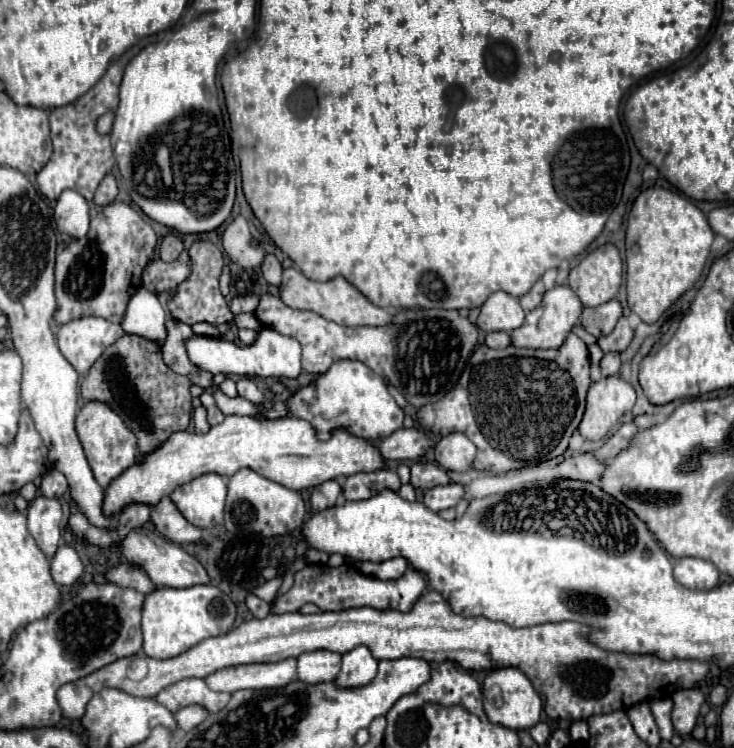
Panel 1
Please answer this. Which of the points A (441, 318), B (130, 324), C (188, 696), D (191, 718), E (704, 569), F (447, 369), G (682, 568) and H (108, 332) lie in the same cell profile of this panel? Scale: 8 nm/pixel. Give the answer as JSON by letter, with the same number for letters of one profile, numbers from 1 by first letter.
{"A":1,"B":2,"C":3,"D":4,"E":5,"F":1,"G":5,"H":6}

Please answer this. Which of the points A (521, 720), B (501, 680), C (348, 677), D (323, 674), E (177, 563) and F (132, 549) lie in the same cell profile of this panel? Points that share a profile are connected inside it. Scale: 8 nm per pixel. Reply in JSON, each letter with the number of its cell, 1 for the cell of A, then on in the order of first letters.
{"A":1,"B":1,"C":2,"D":3,"E":4,"F":4}

